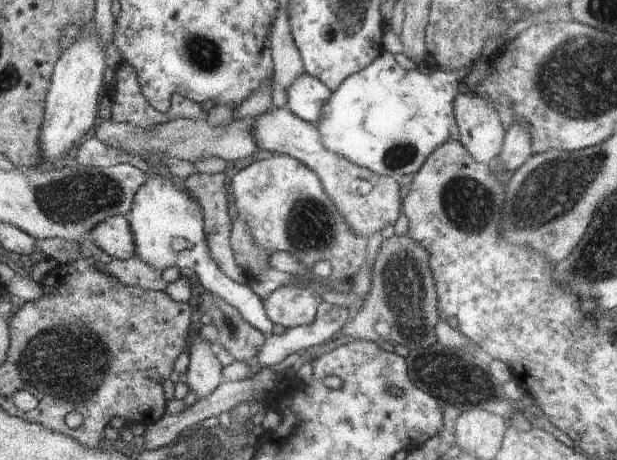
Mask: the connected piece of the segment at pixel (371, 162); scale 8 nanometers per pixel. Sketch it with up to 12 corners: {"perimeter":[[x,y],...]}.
{"perimeter":[[384,50],[316,123],[378,175],[416,174],[458,135],[469,74],[408,71]]}

